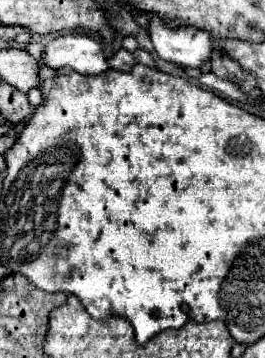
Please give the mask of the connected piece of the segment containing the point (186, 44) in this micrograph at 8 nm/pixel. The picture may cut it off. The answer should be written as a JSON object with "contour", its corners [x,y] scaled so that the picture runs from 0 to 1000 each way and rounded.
{"contour":[[[566,47],[558,92],[604,165],[687,187],[755,187],[800,148],[800,115],[777,87],[732,75],[642,81],[596,47]]]}

